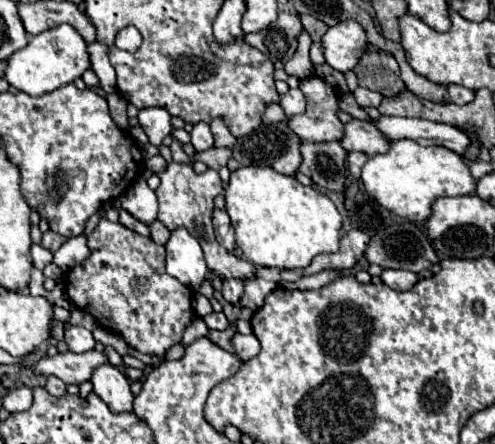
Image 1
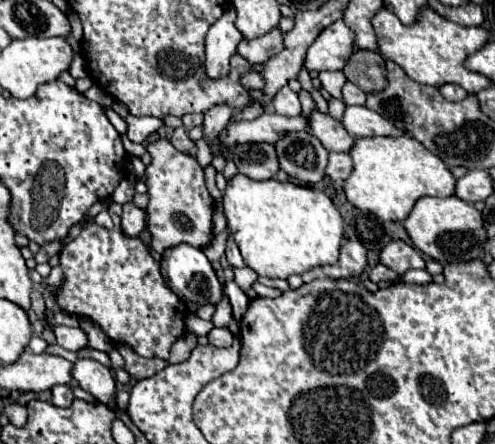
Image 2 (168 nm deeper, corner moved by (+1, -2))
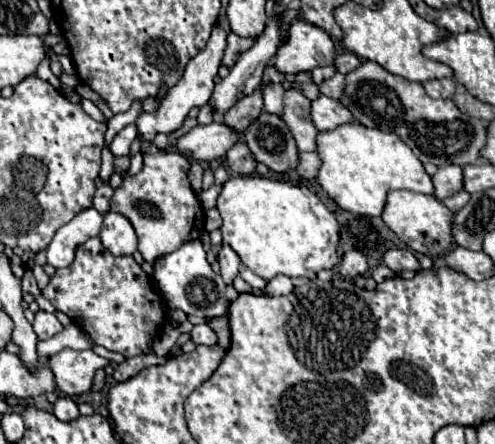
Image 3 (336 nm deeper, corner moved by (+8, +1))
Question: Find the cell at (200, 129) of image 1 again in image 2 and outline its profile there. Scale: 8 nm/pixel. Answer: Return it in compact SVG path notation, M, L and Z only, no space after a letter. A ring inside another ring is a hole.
M219 104L219 106L213 106L211 110L205 112L205 120L203 120L203 138L207 142L213 142L219 132L229 124L229 118L231 118L233 110L225 104Z

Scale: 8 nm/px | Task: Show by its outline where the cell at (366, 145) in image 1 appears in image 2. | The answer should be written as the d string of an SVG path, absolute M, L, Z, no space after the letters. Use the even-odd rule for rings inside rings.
M319 110L311 114L309 128L329 152L351 152L351 144L355 144L355 136L351 136L343 124L339 124L339 120L331 118L329 114L321 114Z

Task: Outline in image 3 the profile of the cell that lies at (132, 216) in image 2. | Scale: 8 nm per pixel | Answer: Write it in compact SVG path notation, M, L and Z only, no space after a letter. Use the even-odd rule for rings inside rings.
M106 213L104 225L100 231L100 241L104 249L112 255L132 255L136 251L136 231L132 229L130 221L120 213Z

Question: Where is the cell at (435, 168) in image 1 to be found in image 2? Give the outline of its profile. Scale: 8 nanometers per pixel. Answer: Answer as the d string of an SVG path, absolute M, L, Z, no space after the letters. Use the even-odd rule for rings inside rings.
M411 136L359 138L351 150L351 158L355 170L343 184L347 200L355 208L369 210L383 220L403 222L407 212L411 212L415 206L415 200L423 196L445 198L455 194L455 176L447 164L443 164L443 160L439 160L435 154L427 152L427 148L423 148L423 144Z

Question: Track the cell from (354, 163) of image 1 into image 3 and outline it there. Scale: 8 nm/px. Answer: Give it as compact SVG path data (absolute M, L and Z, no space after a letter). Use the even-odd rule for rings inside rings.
M300 153L300 161L296 165L296 173L302 179L314 179L320 167L320 159L318 153Z

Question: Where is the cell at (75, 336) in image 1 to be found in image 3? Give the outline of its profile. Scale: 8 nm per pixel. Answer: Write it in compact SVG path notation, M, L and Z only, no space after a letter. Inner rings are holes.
M40 309L38 313L34 313L34 323L32 323L32 327L34 327L38 339L42 339L42 341L54 337L56 333L60 333L60 329L64 329L62 323L56 319L54 313L46 313L46 311L42 311L42 309Z

